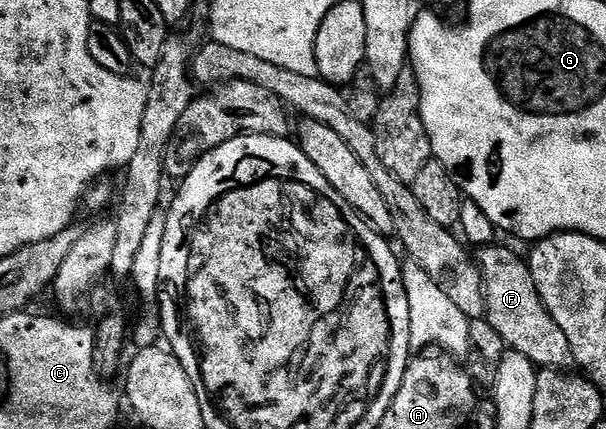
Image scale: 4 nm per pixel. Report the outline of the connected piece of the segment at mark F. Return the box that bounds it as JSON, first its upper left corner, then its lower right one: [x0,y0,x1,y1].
[476,242,574,370]

